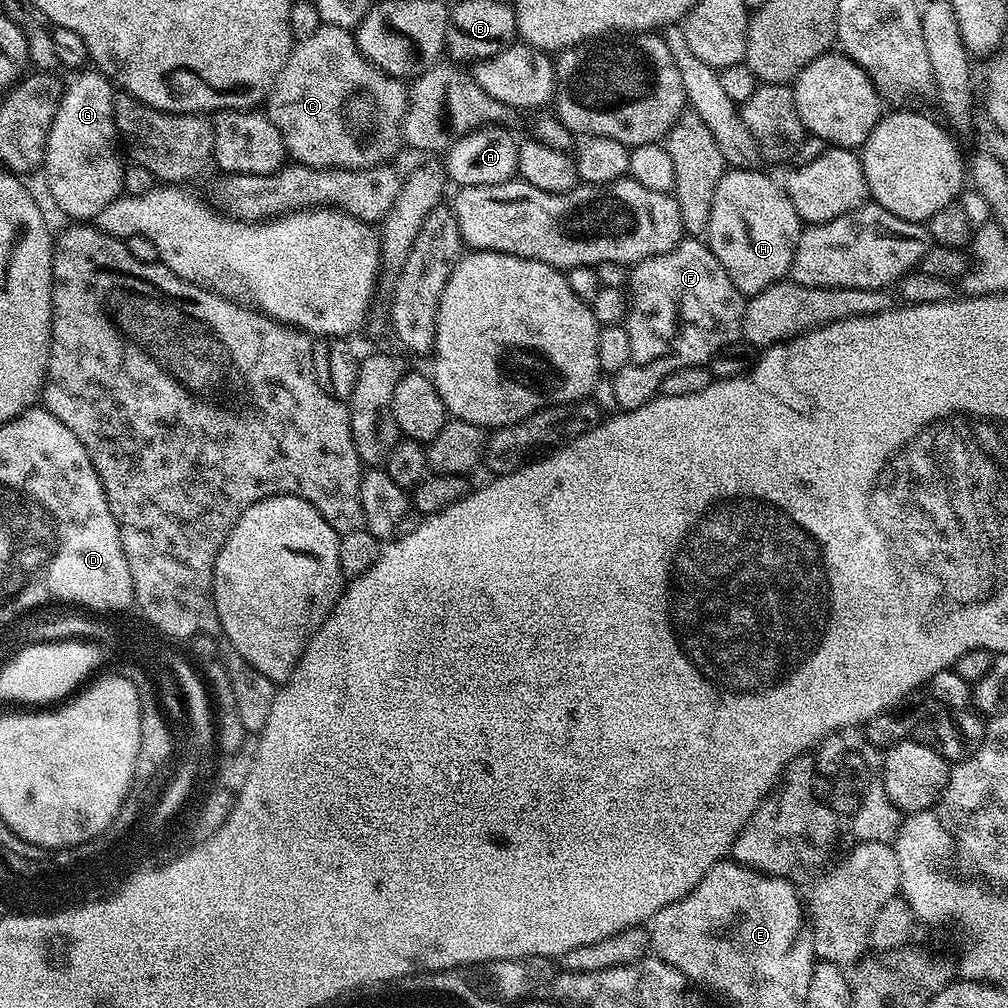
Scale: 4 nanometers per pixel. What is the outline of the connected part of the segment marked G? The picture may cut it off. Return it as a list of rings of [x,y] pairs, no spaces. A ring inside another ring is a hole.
[[[88,71],[75,75],[78,77],[64,89],[42,165],[55,199],[72,220],[95,219],[123,191],[125,167],[113,116],[116,90],[107,75]]]

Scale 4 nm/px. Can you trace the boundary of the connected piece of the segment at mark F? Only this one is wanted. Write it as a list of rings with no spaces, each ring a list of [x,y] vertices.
[[[684,238],[666,254],[641,260],[630,272],[630,299],[626,327],[630,334],[630,358],[626,366],[614,374],[614,398],[617,409],[627,410],[642,406],[653,399],[662,386],[662,378],[682,366],[708,364],[718,350],[737,343],[742,336],[742,314],[745,297],[730,282],[730,274],[722,270],[722,262],[714,258],[707,243],[700,238]]]

